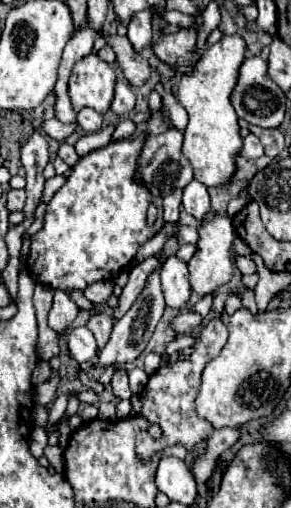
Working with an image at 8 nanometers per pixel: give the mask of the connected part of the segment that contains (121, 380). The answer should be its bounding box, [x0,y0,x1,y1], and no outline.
[111,365,133,399]

